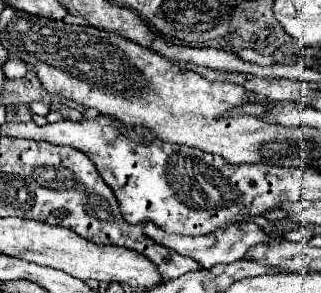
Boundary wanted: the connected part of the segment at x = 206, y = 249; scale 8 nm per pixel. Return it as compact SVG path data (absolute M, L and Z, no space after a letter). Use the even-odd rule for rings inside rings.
M251 221L231 223L231 225L227 225L227 227L219 229L219 231L213 231L213 233L207 233L207 235L195 235L195 237L189 237L189 235L169 235L169 233L161 231L161 227L157 227L157 225L153 225L153 223L145 223L143 231L145 231L145 235L147 235L151 241L155 241L155 243L167 247L167 249L173 249L173 251L179 253L179 255L185 255L185 257L195 259L197 263L201 263L203 269L211 269L211 267L217 265L217 263L233 263L233 261L245 259L245 253L247 253L247 249L249 249L251 245L257 245L257 243L263 243L263 241L267 243L267 241L269 241L269 235L263 233L263 231L261 231L255 223L251 223Z

